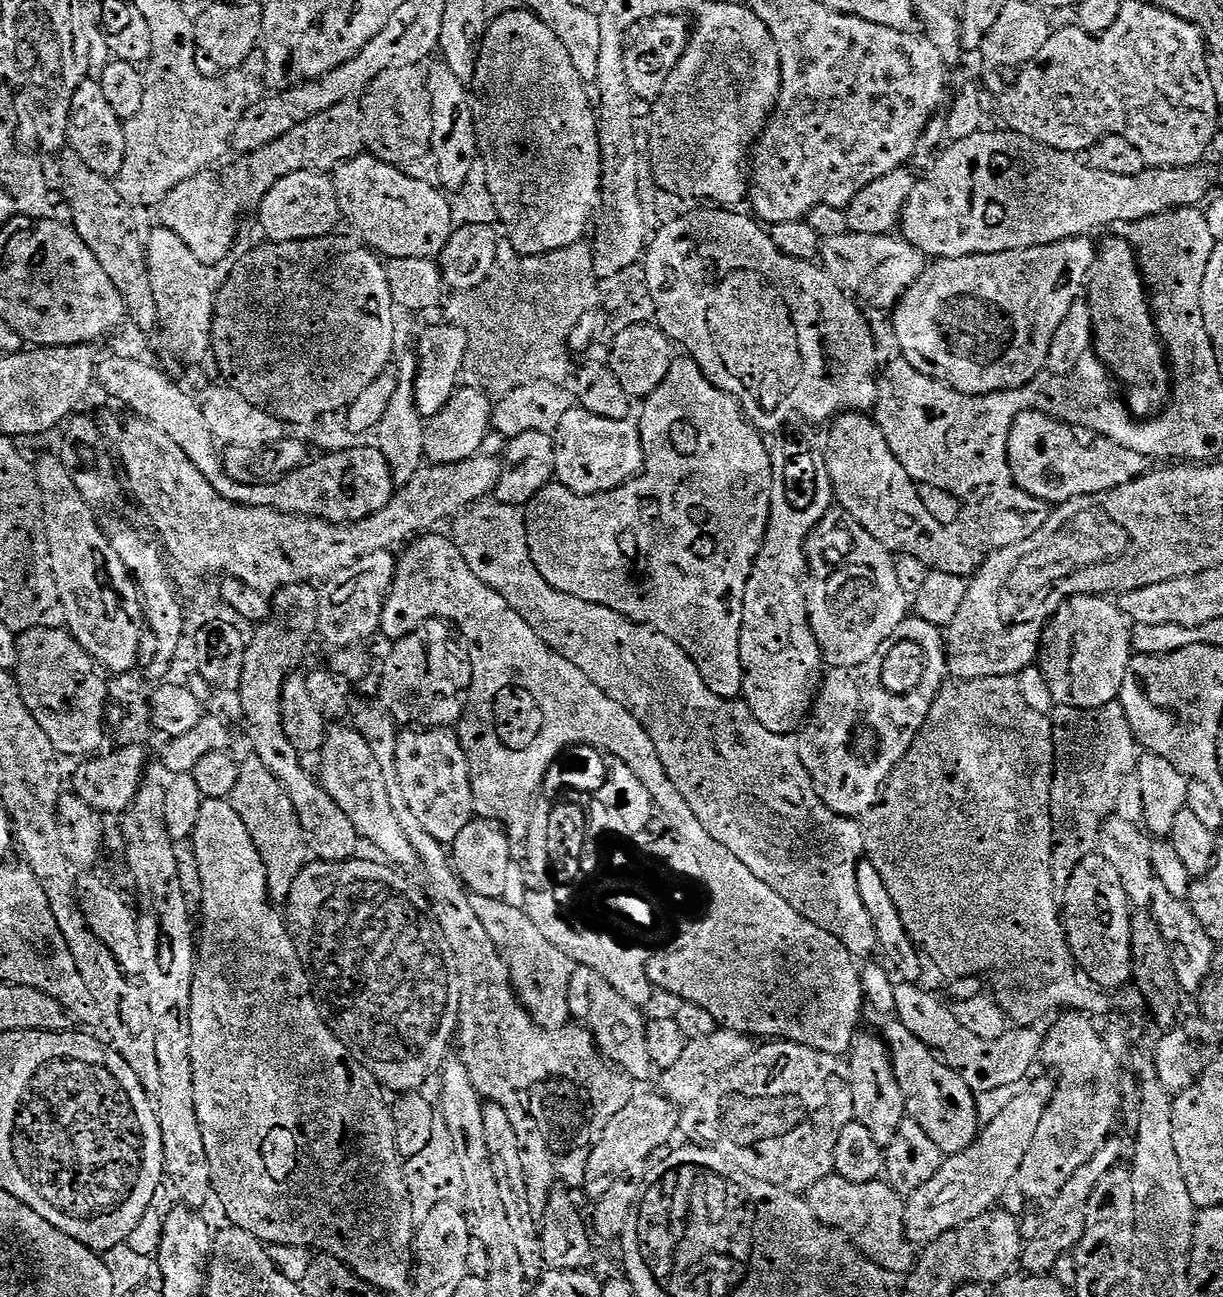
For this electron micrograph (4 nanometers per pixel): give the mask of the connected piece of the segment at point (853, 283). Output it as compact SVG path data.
M843 232L834 235L819 249L821 265L845 292L876 307L893 309L907 288L918 281L926 267L926 256L916 247L892 234L872 235Z

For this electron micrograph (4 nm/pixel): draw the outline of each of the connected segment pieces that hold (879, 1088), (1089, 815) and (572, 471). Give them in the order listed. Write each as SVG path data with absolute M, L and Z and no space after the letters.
M857 1035L855 1039L851 1042L850 1051L847 1053L846 1056L846 1096L847 1099L850 1101L850 1108L852 1104L852 1112L854 1115L855 1123L859 1124L860 1126L864 1127L870 1134L870 1138L873 1139L874 1143L878 1144L879 1146L886 1146L892 1141L893 1138L896 1136L896 1128L899 1126L902 1117L905 1115L904 1105L900 1099L900 1087L896 1084L896 1081L892 1075L892 1062L891 1059L885 1050L885 1047L881 1044L879 1039L876 1040L872 1036L861 1036Z
M1117 702L1101 708L1081 710L1064 708L1061 716L1054 720L1052 739L1054 741L1054 767L1052 770L1052 796L1050 815L1052 824L1064 824L1064 844L1060 848L1052 847L1052 867L1057 873L1067 874L1080 863L1080 857L1091 853L1097 847L1100 824L1109 815L1108 807L1124 780L1124 775L1135 769L1138 759L1138 741L1132 735L1126 714Z
M579 406L562 411L554 427L552 449L552 471L559 484L575 492L577 497L599 496L637 475L644 466L644 447L639 427L628 420L599 417Z

